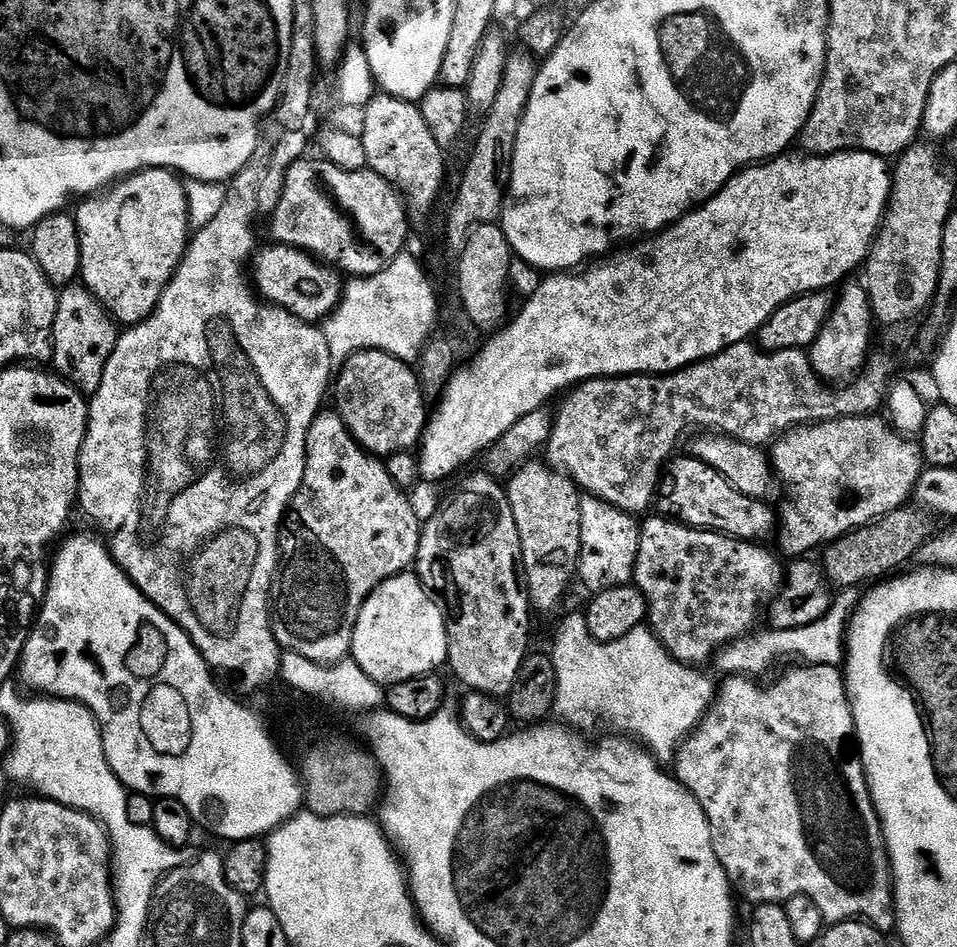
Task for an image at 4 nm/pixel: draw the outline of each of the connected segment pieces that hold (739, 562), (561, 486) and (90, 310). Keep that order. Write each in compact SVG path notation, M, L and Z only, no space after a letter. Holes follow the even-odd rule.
M649 515L644 521L649 520L646 521L645 524L641 523L639 525L640 538L635 564L633 566L632 582L633 585L644 594L646 620L656 639L664 645L664 648L667 649L673 659L678 660L686 666L700 666L696 664L706 661L711 655L713 657L720 649L735 641L737 638L747 635L756 626L754 624L758 618L758 606L760 602L765 599L766 602L777 593L780 583L784 578L784 568L782 564L780 566L779 562L770 553L760 550L756 547L758 545L751 541L735 540L732 537L722 535L720 532L690 528L686 524L669 518L667 515L659 515L660 516Z
M527 462L521 464L512 472L508 481L508 500L506 507L511 510L514 526L518 528L520 539L520 564L522 565L522 584L531 607L540 612L552 608L564 596L568 583L577 575L577 560L580 550L580 501L575 494L577 487L572 480L559 476L547 463L534 464Z
M68 286L57 295L52 326L52 359L55 371L77 392L91 394L98 390L106 362L116 345L117 321L83 286ZM77 287L77 288L76 288Z

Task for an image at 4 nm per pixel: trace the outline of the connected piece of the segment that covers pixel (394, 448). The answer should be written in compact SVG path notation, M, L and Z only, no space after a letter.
M361 350L347 358L341 369L336 386L336 408L361 448L380 458L413 449L423 435L428 418L422 410L416 388L418 378L412 374L412 368L388 353Z

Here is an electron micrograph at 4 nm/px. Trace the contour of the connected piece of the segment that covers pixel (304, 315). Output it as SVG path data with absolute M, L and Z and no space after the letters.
M277 243L270 246L269 249L257 251L250 264L250 274L254 276L252 282L259 297L277 308L287 310L304 323L320 322L332 315L342 295L341 277L331 267L298 248Z

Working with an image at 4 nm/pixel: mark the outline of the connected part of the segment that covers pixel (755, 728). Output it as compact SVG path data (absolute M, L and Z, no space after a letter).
M800 666L788 672L777 684L769 686L765 692L759 692L754 685L742 677L736 676L725 682L715 693L714 699L704 719L688 739L676 749L674 775L680 785L692 795L697 806L704 812L712 834L712 849L718 862L724 868L729 881L751 903L756 906L769 904L783 905L795 896L805 896L821 912L825 921L840 924L844 920L867 922L877 929L891 929L894 924L890 909L893 907L892 881L888 854L884 846L884 837L880 830L880 821L876 819L876 809L868 794L868 782L864 767L860 764L857 749L854 747L856 727L852 718L852 709L848 705L848 695L844 690L842 676L835 667Z

